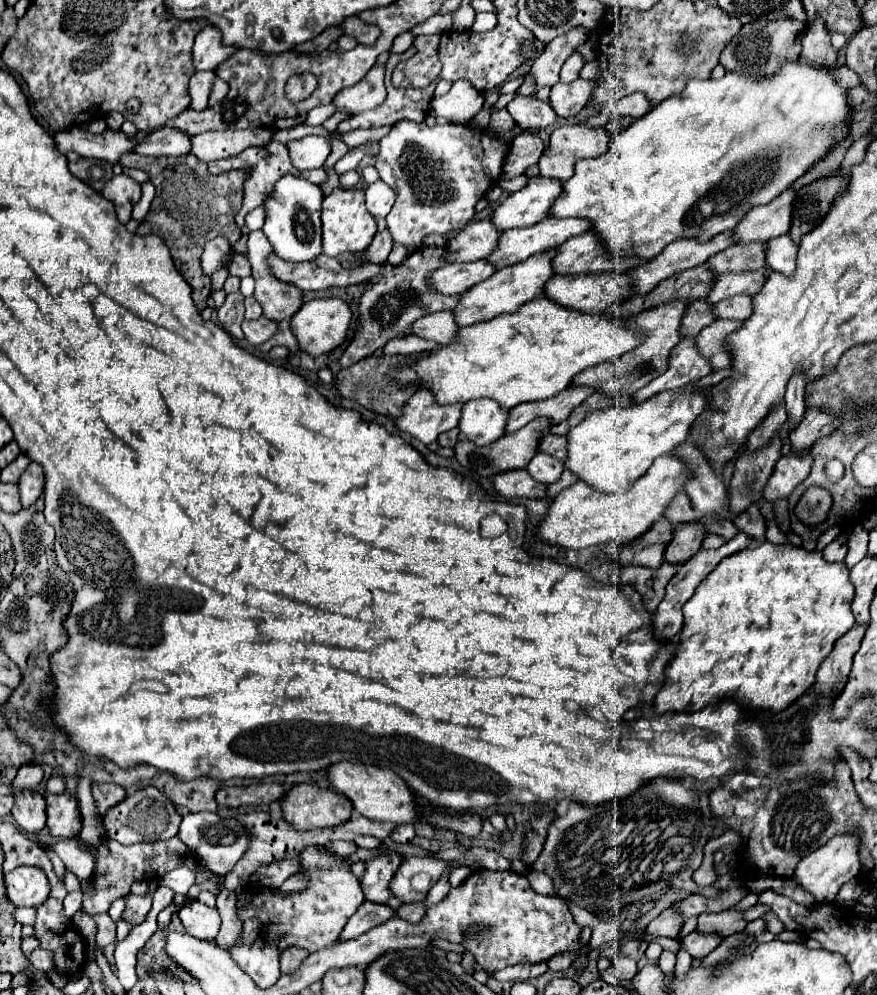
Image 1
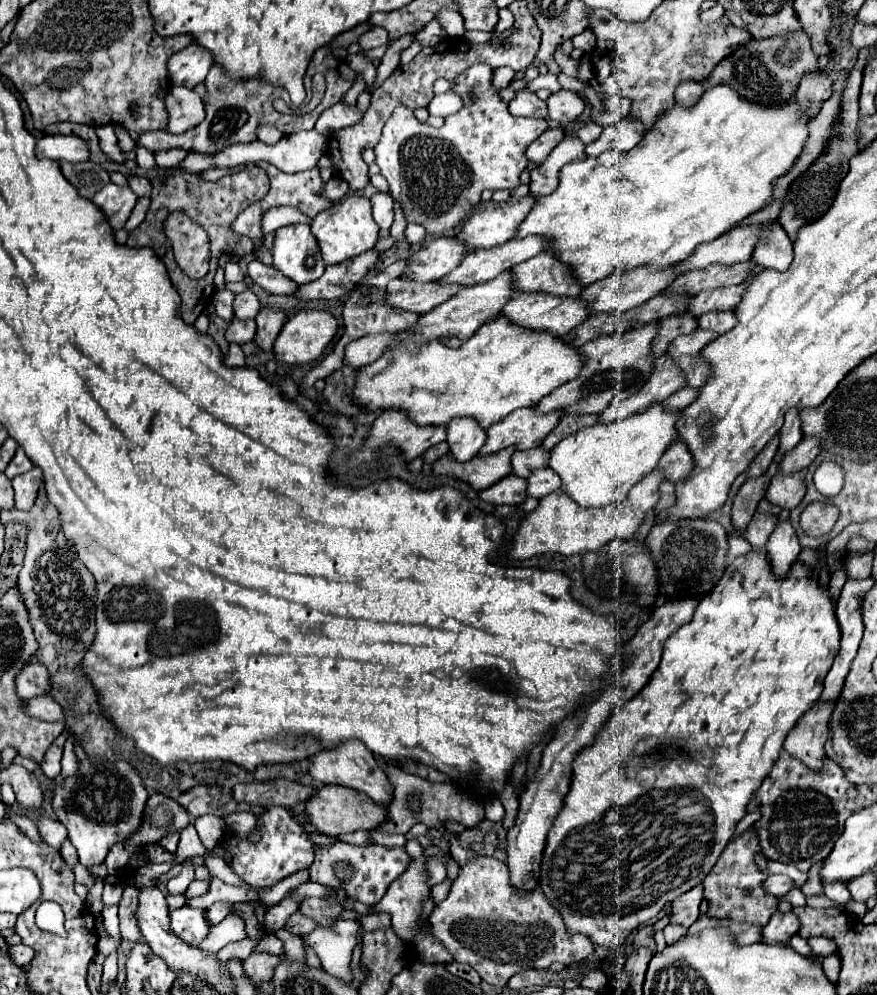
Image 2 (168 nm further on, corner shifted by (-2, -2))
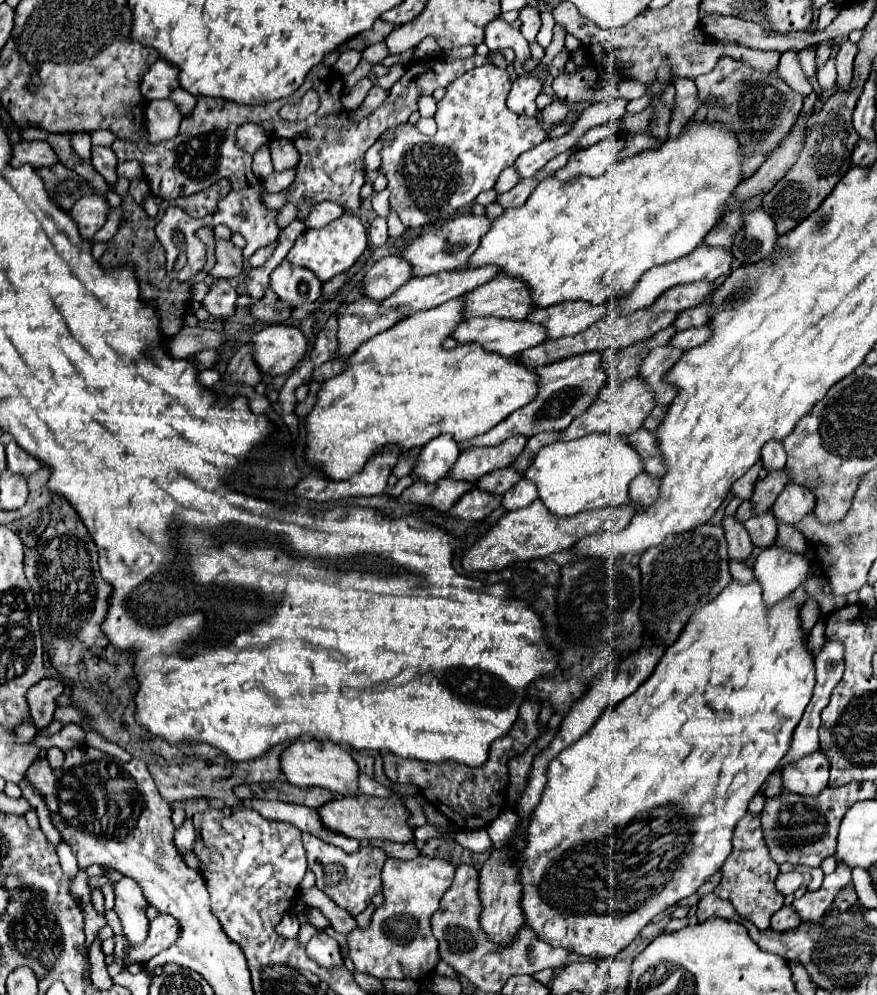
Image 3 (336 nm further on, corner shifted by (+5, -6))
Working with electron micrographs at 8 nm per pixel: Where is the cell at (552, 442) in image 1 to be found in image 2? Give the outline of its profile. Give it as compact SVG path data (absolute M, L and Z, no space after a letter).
M542 447L516 451L512 455L512 475L526 479L532 471L546 467L546 463L548 463L548 451L544 451Z

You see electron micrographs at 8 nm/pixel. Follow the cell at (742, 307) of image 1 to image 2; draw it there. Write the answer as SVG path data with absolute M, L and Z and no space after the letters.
M712 311L712 313L706 313L702 317L698 317L698 327L702 329L710 329L718 335L730 331L732 327L736 327L736 315L734 311Z

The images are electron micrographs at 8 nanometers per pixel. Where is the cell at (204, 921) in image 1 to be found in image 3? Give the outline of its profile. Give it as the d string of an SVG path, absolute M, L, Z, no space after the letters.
M159 913L153 921L151 921L151 929L149 929L149 937L141 947L129 947L127 959L125 963L133 963L133 961L149 961L151 957L155 957L157 953L161 953L163 949L169 949L173 943L177 943L181 935L181 925L173 915L167 913Z

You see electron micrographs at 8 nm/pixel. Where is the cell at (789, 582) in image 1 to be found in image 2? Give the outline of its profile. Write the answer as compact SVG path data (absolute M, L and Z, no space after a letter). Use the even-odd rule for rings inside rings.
M750 551L744 557L734 559L722 579L716 583L708 597L702 597L698 603L694 617L688 625L680 627L666 643L662 663L652 673L650 681L644 685L640 693L636 693L624 707L616 709L610 721L600 729L594 743L584 747L580 755L572 761L572 783L570 791L564 797L564 805L556 815L548 837L540 871L540 889L546 899L552 903L556 911L560 911L568 933L582 933L592 939L594 945L602 947L618 947L626 941L626 937L642 923L654 919L666 905L670 905L676 897L690 891L710 873L724 847L734 835L736 823L746 815L746 807L758 791L760 783L776 763L782 743L796 727L798 719L812 709L812 705L820 699L820 691L824 687L824 675L828 667L832 667L832 659L836 657L840 647L840 627L834 613L834 603L830 601L830 593L818 587L818 581L810 579L810 571L804 563L796 563L786 579L776 579L764 551ZM666 749L684 751L690 759L684 757L664 757L664 759L648 759L652 753L660 753Z

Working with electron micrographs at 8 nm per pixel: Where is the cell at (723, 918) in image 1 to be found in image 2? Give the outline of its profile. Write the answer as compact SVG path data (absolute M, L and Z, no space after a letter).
M748 827L742 835L738 835L734 841L728 843L724 853L720 855L718 863L712 867L710 875L704 879L704 897L710 903L708 913L718 919L734 919L734 921L748 921L748 923L758 923L764 925L768 919L774 915L778 909L778 899L756 899L762 895L770 895L764 891L762 883L766 881L766 873L760 871L756 865L756 855L760 851L760 843L756 839L756 829Z

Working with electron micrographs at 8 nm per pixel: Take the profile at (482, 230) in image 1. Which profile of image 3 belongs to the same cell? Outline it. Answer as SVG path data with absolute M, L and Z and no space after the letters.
M399 255L383 257L363 277L363 295L383 301L409 279L413 279L413 265L405 263L405 259Z

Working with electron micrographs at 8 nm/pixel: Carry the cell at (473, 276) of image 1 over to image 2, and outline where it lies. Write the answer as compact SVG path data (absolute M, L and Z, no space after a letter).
M392 279L386 287L388 305L392 309L404 309L412 313L428 313L432 307L444 303L456 295L458 285L438 285L438 283L414 283L404 279Z

